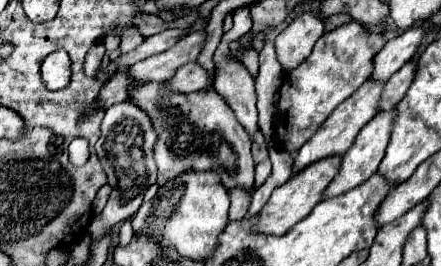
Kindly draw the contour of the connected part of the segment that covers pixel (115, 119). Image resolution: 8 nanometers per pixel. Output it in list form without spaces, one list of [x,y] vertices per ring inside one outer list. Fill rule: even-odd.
[[[120,102],[106,108],[106,116],[102,120],[102,134],[96,142],[96,154],[102,162],[102,168],[108,174],[108,184],[112,186],[112,194],[104,210],[92,218],[88,232],[94,238],[106,234],[108,228],[118,224],[120,220],[130,218],[142,204],[142,196],[156,182],[156,164],[152,158],[152,148],[156,142],[156,132],[152,128],[150,118],[134,104]]]

